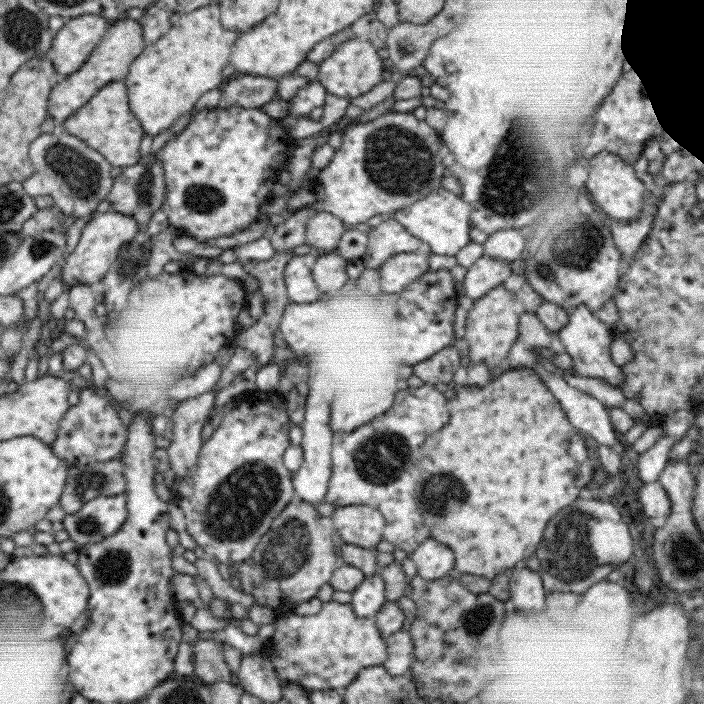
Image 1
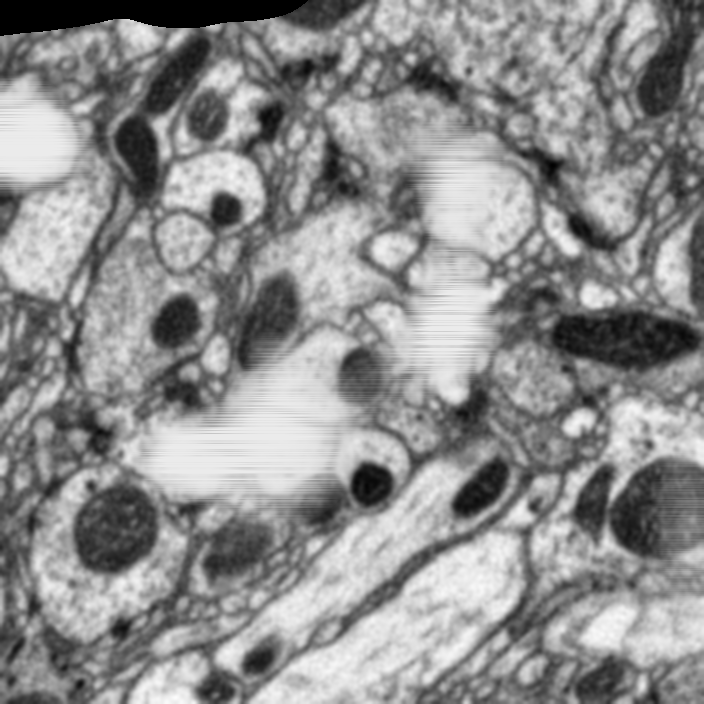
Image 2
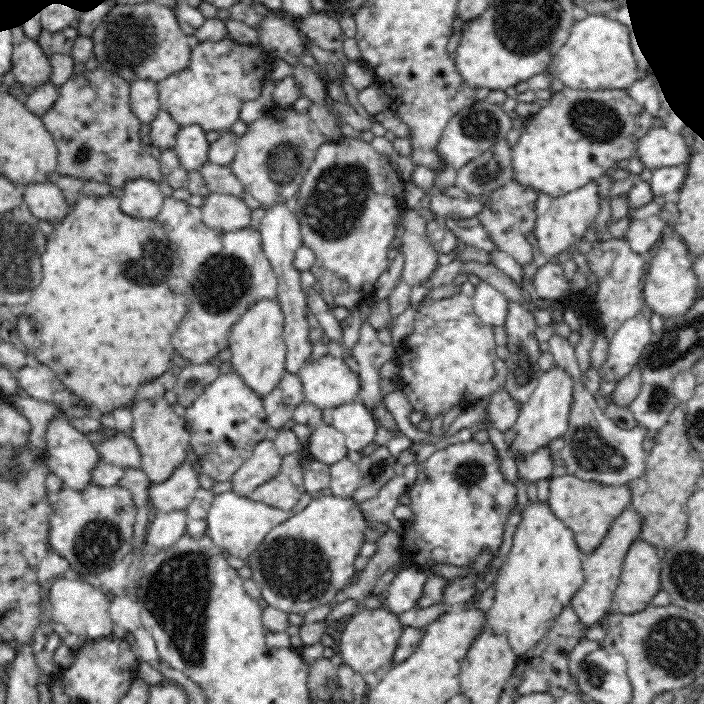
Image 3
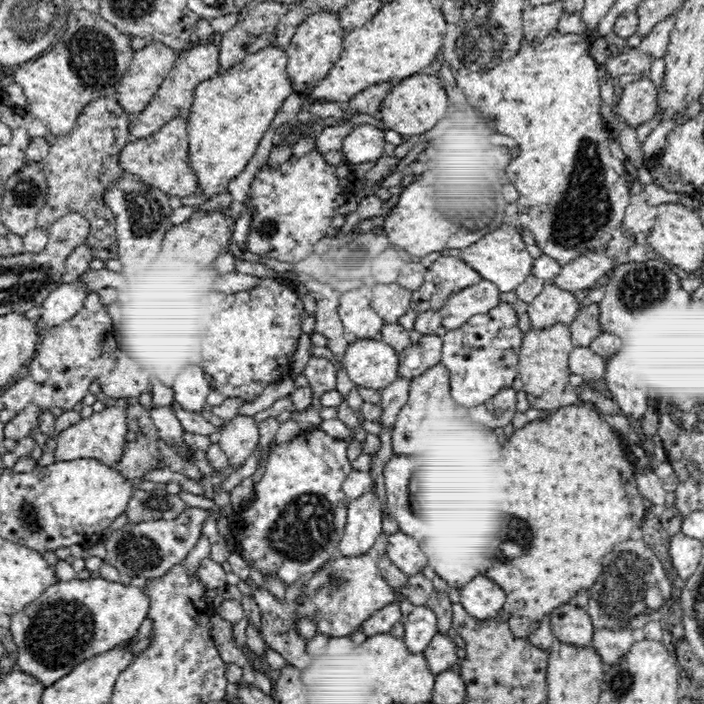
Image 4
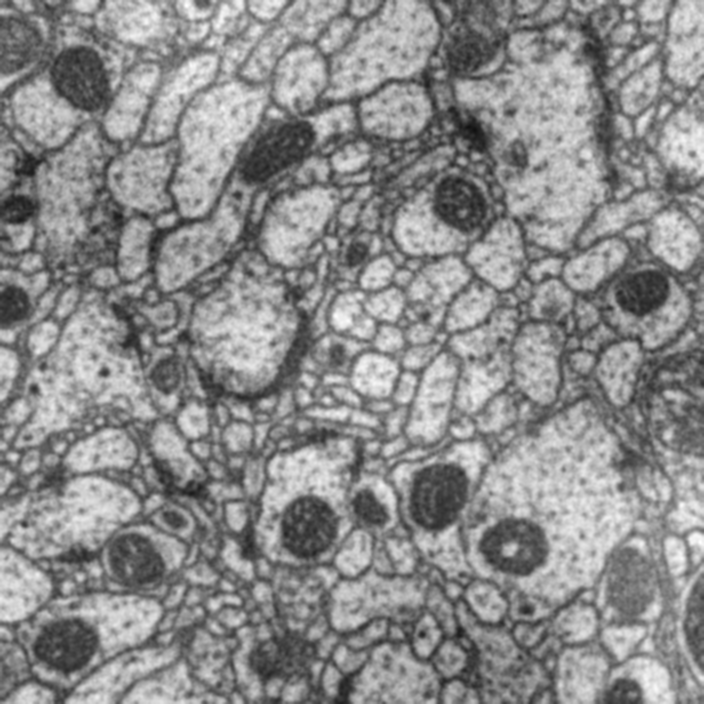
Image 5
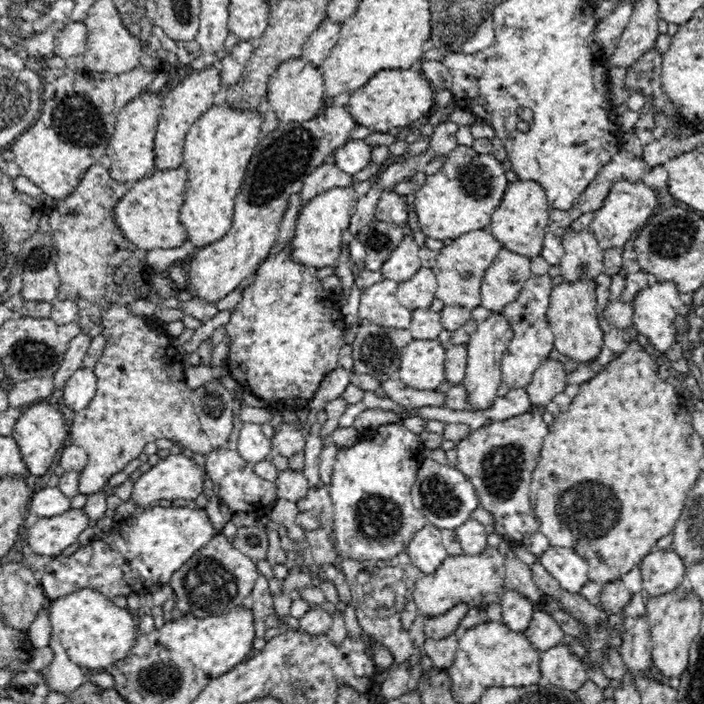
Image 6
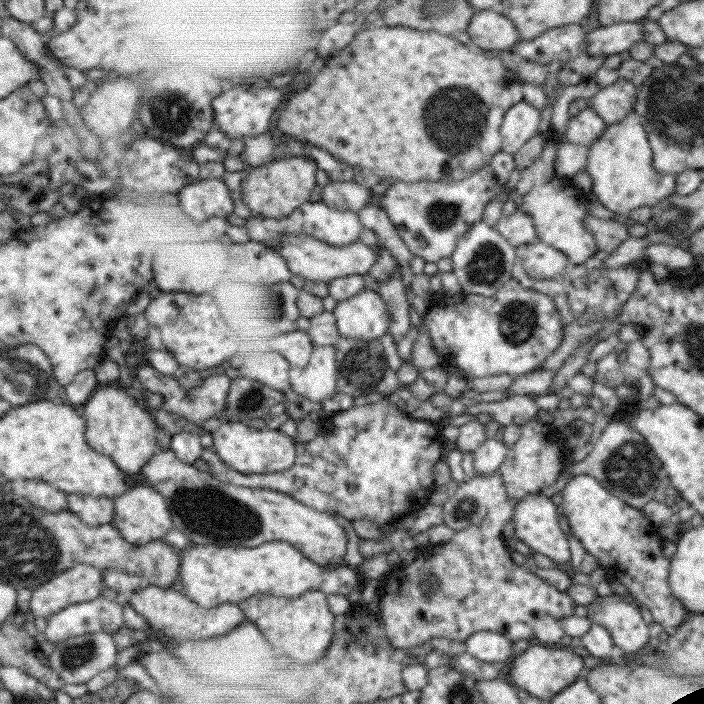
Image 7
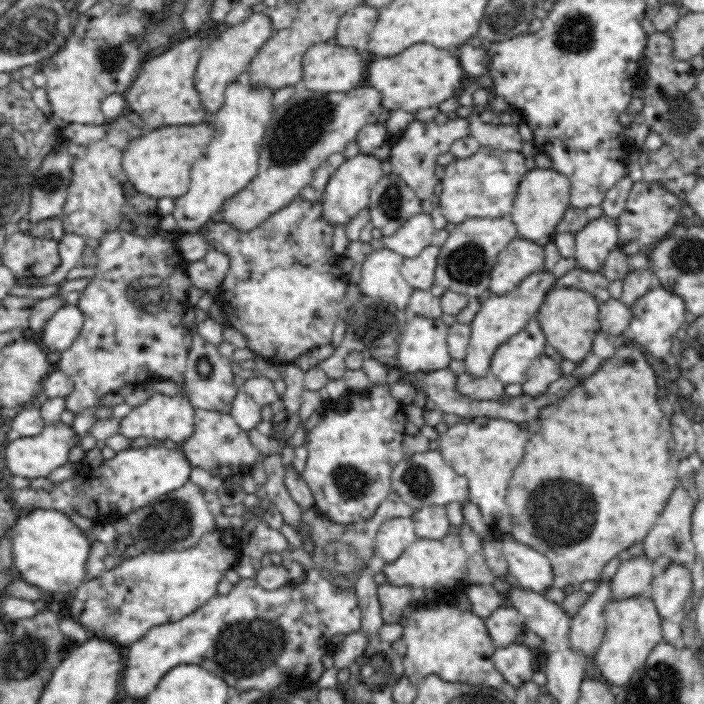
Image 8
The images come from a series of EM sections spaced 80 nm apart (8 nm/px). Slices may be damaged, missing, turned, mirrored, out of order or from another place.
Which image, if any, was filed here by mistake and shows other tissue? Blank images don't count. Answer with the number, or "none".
2

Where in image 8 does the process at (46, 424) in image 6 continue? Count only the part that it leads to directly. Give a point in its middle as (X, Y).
(19, 368)

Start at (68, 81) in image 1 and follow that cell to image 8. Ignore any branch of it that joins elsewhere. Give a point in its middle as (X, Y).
(223, 61)

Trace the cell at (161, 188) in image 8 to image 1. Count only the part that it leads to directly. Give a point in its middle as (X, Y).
(105, 123)

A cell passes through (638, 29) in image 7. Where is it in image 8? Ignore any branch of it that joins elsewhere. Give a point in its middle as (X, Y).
(566, 668)

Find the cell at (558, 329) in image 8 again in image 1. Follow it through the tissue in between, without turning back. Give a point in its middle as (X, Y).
(492, 326)

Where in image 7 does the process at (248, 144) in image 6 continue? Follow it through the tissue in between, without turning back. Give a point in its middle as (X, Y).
(212, 575)

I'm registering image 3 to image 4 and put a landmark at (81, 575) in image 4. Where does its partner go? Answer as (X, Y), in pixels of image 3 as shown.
(526, 83)

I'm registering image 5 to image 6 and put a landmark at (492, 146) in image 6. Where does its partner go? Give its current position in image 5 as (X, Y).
(481, 171)

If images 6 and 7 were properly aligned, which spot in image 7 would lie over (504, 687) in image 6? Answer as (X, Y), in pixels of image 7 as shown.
(651, 153)

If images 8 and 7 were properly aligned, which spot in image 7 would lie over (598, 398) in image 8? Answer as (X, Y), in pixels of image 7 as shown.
(336, 135)

